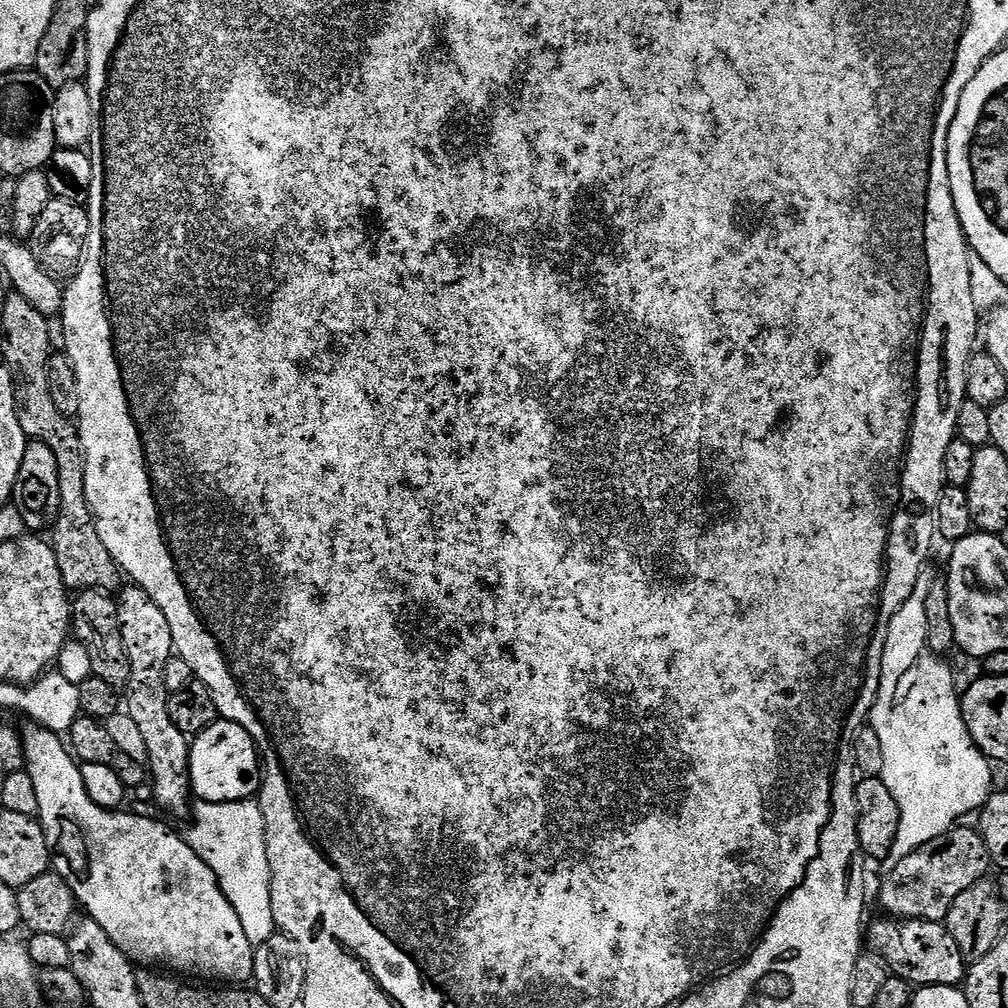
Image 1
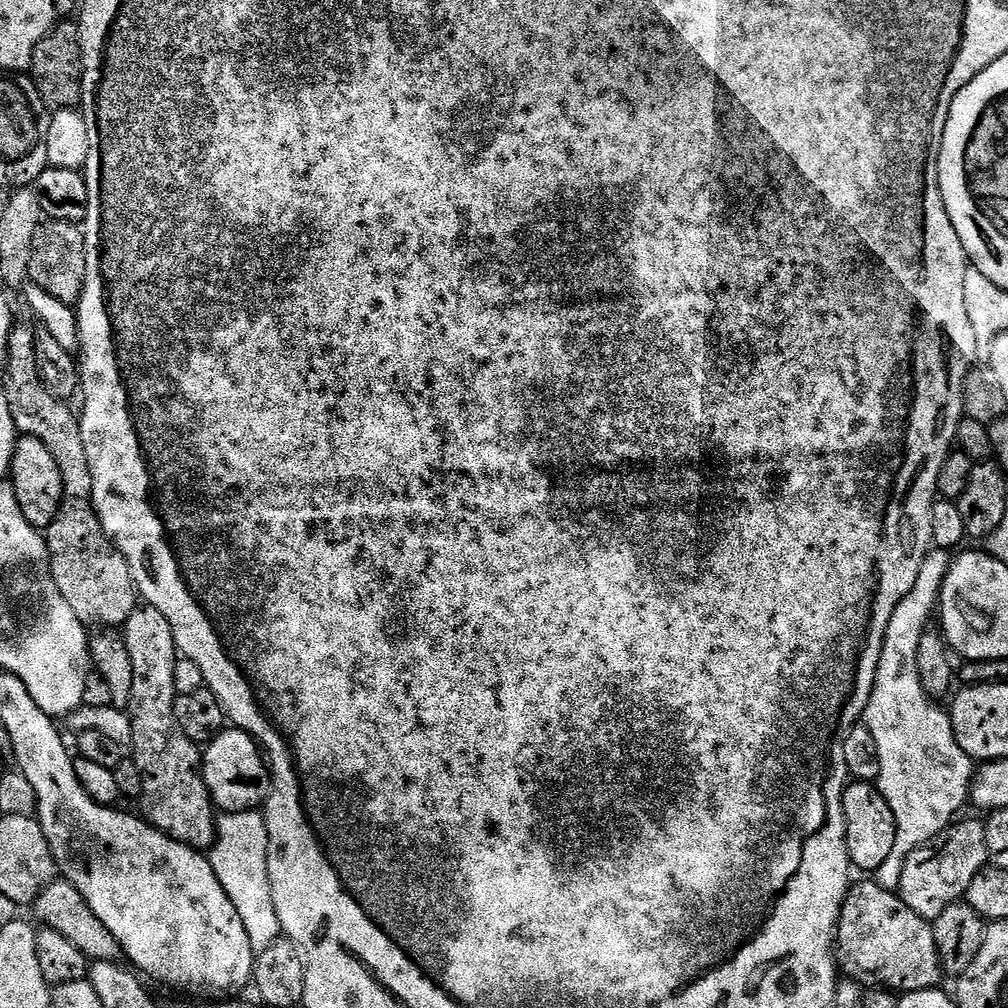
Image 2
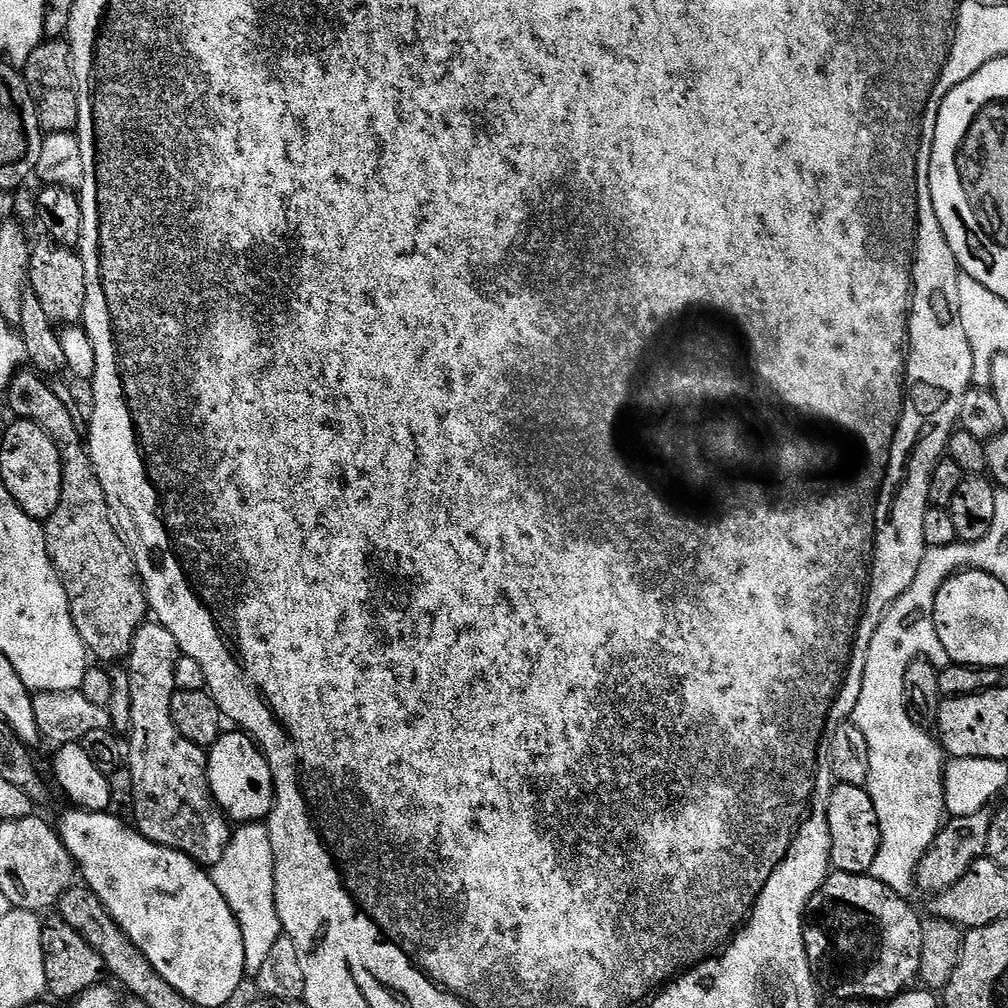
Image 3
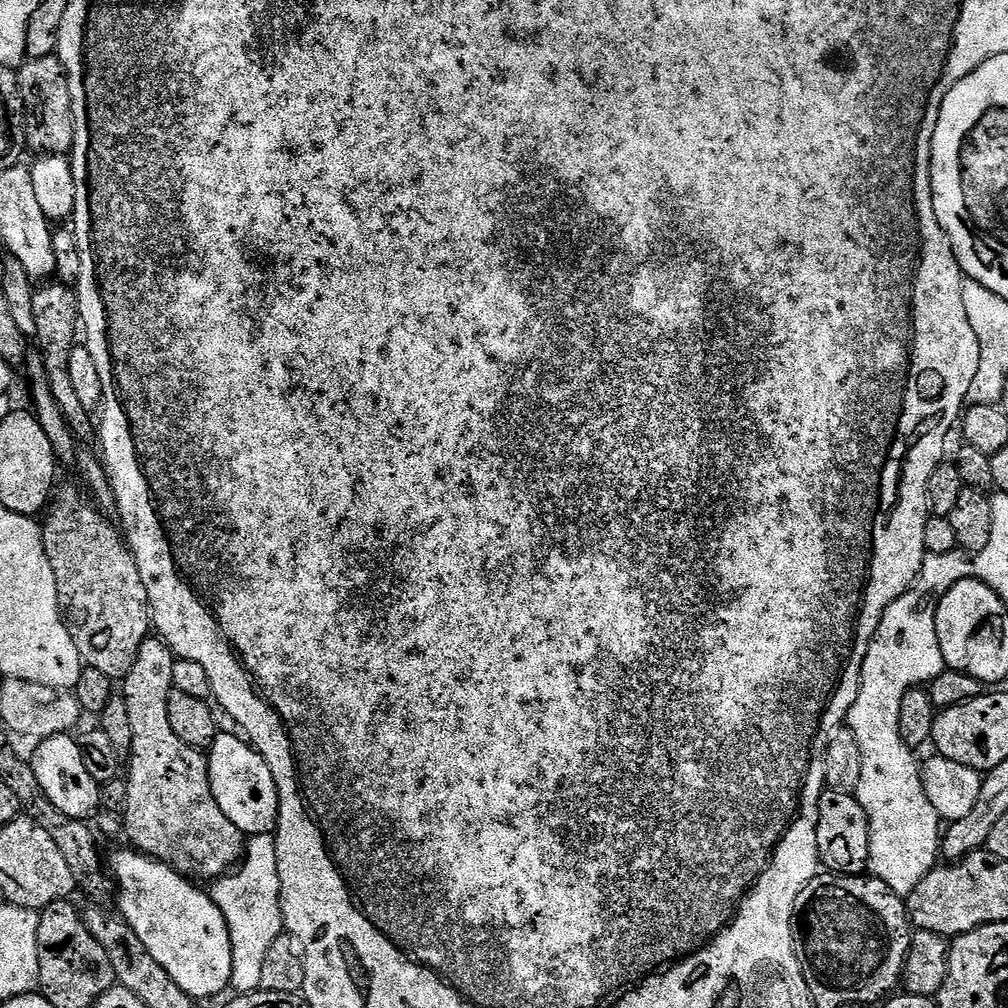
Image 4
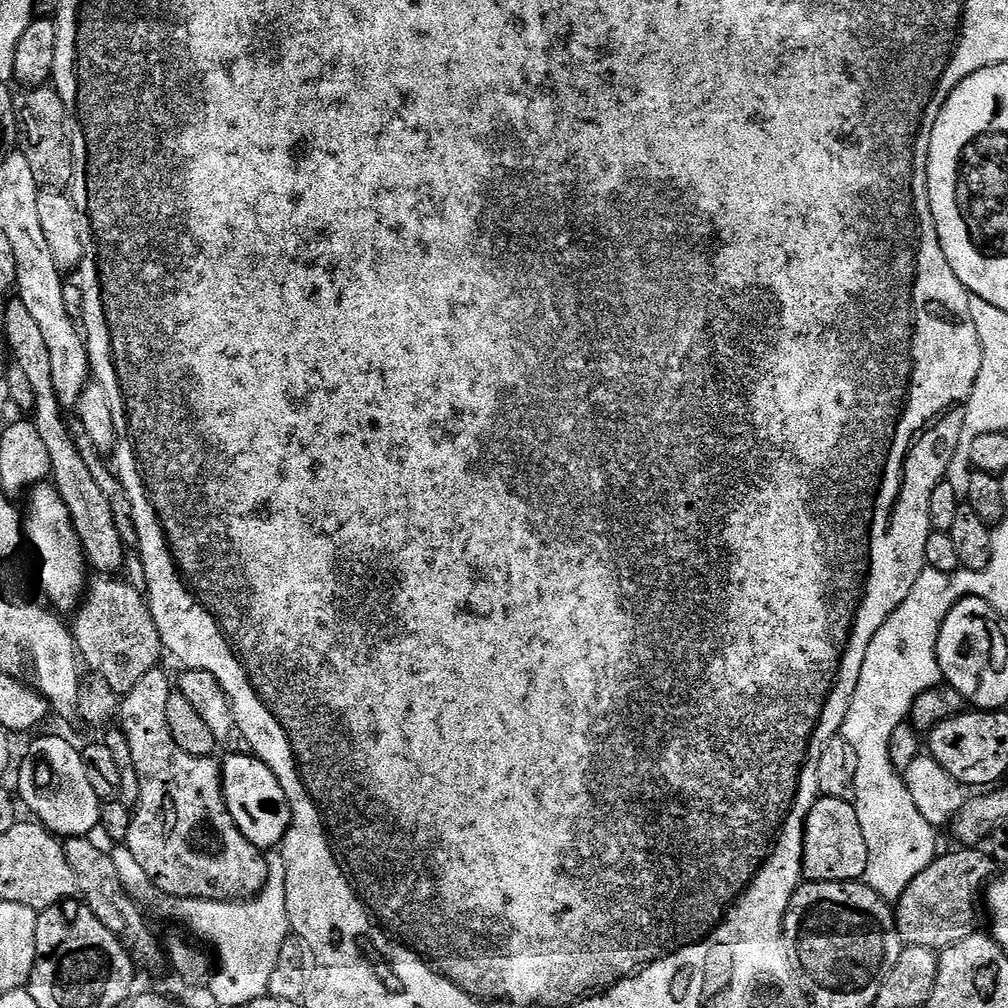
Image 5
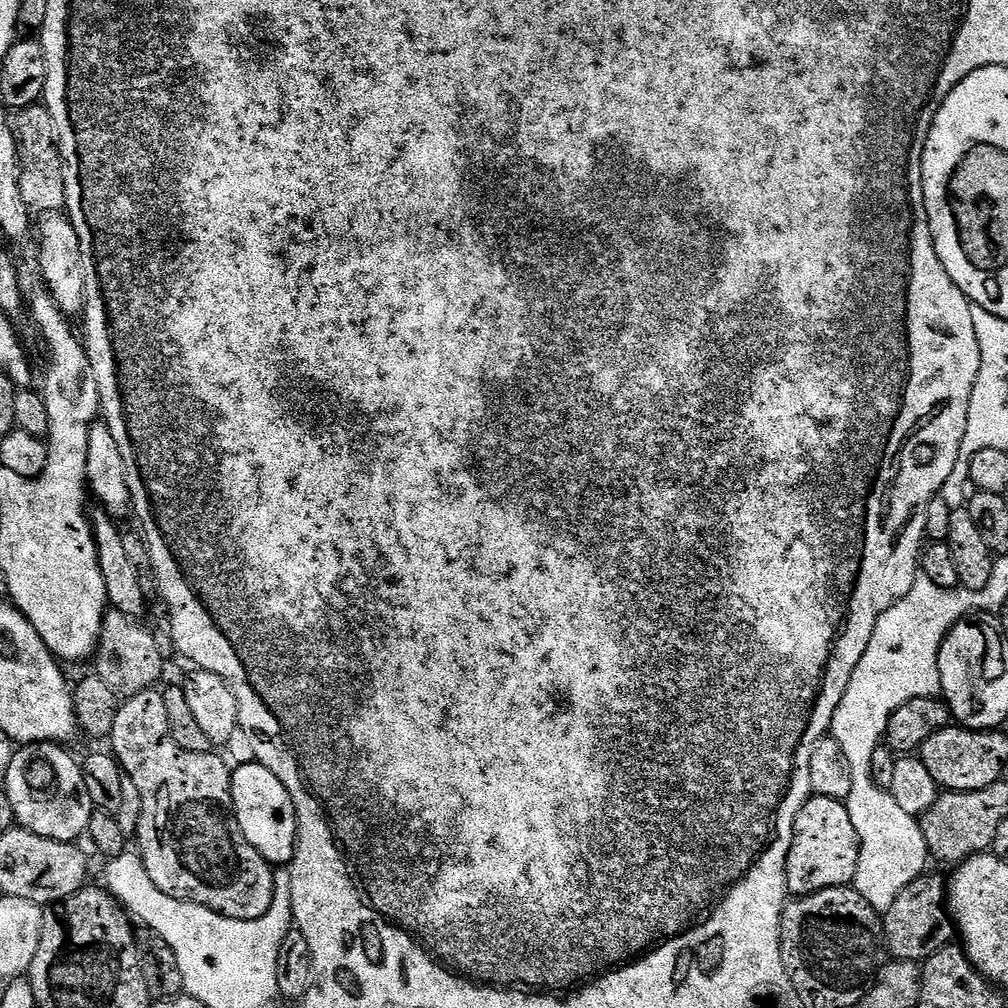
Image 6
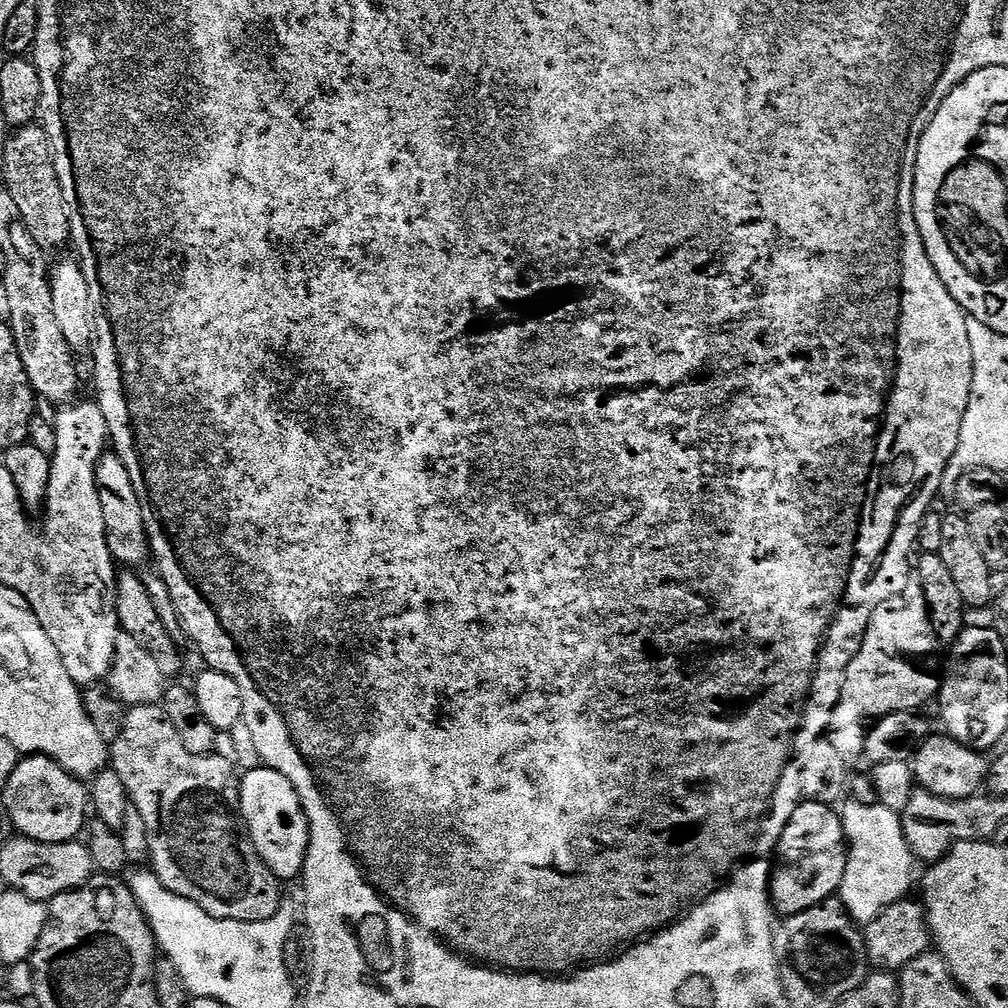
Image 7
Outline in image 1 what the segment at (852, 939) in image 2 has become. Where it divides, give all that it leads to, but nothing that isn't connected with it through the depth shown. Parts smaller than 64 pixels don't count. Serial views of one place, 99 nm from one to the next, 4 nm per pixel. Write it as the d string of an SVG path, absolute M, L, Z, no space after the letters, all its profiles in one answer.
M883 918L867 925L866 944L879 956L895 975L913 986L963 985L966 979L966 961L962 950L943 923L934 920L901 920Z

